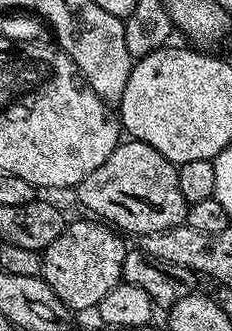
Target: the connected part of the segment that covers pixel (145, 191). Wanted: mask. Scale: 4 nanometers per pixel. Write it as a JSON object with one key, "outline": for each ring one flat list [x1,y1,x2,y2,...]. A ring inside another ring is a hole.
{"outline":[[136,139,123,141,105,157,105,165,93,169,93,173,79,183,79,203,87,210,84,212,128,236,142,237,177,227,186,220,189,208,177,186,178,172,178,166,161,157,157,149]]}

